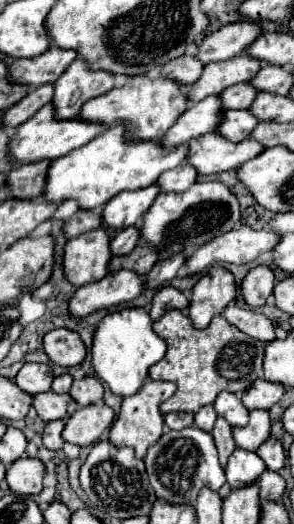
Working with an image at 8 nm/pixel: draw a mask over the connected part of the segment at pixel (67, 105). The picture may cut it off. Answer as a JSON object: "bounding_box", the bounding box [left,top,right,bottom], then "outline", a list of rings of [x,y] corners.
{"bounding_box":[52,59,114,119],"outline":[[[76,59],[70,63],[70,67],[54,81],[54,97],[52,97],[52,105],[56,111],[56,119],[76,119],[80,107],[92,99],[98,97],[106,91],[112,89],[114,83],[114,75],[108,71],[92,71],[82,59]]]}

